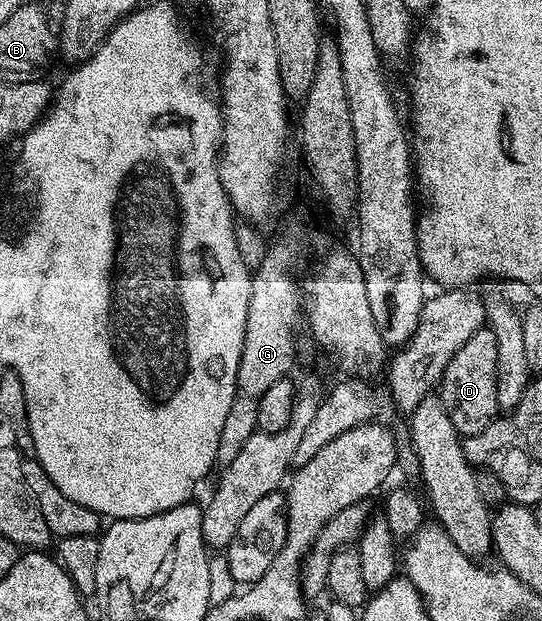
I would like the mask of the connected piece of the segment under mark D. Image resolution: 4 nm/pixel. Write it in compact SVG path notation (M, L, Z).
M482 328L479 332L475 332L475 336L471 336L471 340L467 340L467 344L463 344L463 348L459 348L455 356L451 356L439 383L439 397L451 424L457 429L462 439L471 438L474 434L483 432L483 428L487 428L490 422L498 417L497 353L495 352L495 336L489 329Z

